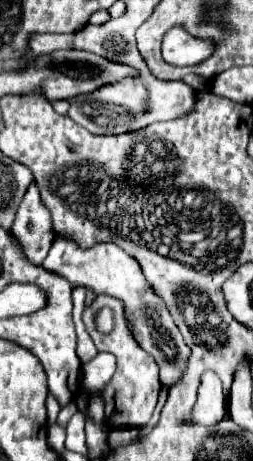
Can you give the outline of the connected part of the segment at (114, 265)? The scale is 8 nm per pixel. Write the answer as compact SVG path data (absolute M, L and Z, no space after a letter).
M58 236L54 240L54 248L50 250L48 258L42 265L52 272L58 272L66 280L70 280L70 284L74 286L72 300L74 300L74 324L76 324L76 336L78 336L76 354L82 362L92 360L98 352L82 324L84 288L90 286L94 290L94 294L110 294L124 302L124 316L128 320L128 328L130 328L132 336L136 338L136 342L156 358L156 362L160 366L160 382L164 386L172 386L180 378L190 350L184 344L182 334L180 334L178 326L174 324L164 300L160 300L160 296L156 296L154 288L150 286L150 282L144 280L144 272L142 272L140 264L132 256L128 256L120 246L110 244L110 242L100 242L88 250L84 250L76 242L72 242L72 238Z

